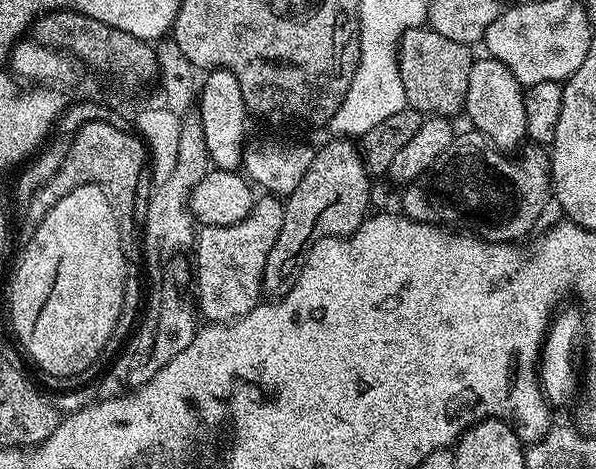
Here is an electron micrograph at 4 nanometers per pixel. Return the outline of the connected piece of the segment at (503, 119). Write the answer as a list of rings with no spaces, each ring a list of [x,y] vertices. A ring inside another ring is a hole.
[[[490,56],[476,57],[469,72],[469,92],[465,92],[465,118],[479,133],[487,137],[487,141],[497,150],[511,152],[514,146],[522,147],[527,138],[525,128],[524,86],[501,64],[501,60]]]

